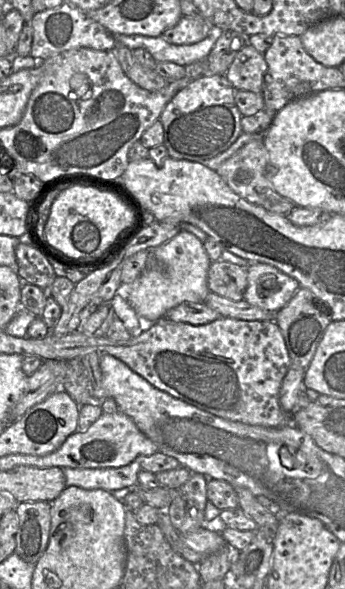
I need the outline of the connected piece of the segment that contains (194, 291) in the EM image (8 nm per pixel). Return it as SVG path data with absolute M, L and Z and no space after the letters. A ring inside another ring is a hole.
M181 230L168 242L153 249L155 267L148 267L129 286L121 284L117 293L124 297L144 323L156 323L163 319L166 313L183 302L204 303L210 293L207 284L208 270L211 260L206 253L203 242L190 232Z

